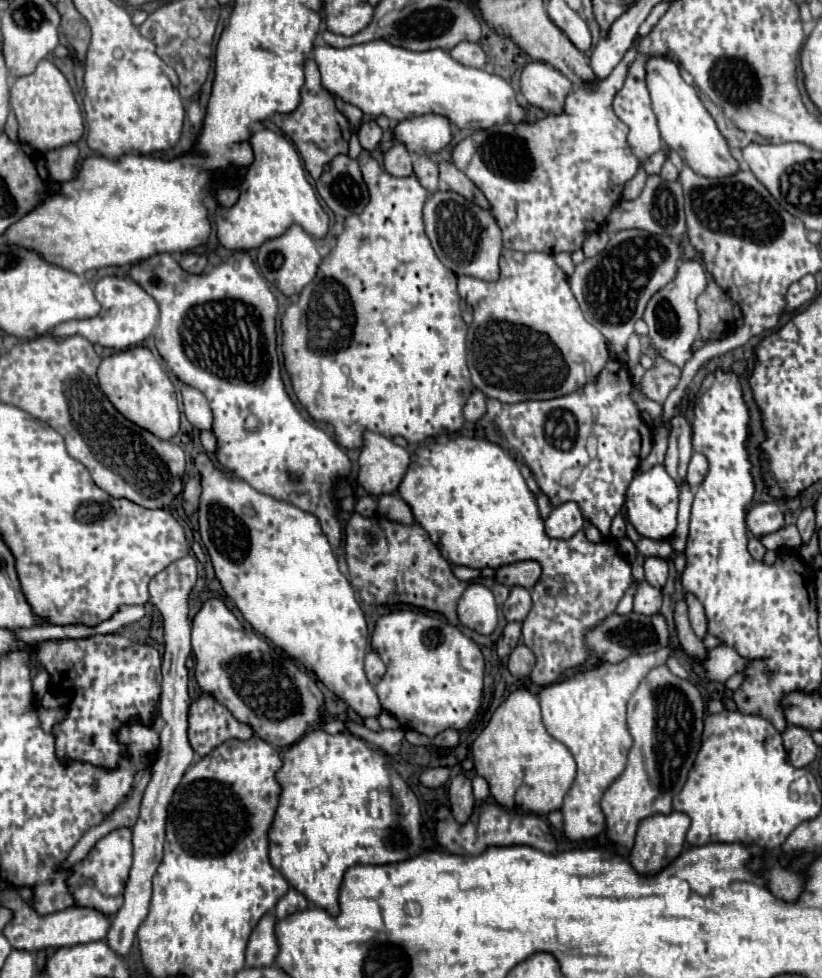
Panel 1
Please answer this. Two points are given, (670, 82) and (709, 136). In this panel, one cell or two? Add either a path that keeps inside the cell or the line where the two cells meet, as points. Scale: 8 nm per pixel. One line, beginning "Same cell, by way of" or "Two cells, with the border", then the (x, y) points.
Same cell, by way of (707, 136)

